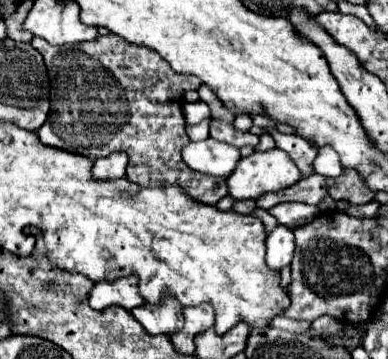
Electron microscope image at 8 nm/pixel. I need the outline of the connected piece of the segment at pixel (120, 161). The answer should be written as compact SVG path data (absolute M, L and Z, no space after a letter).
M113 152L111 156L103 160L95 160L93 166L93 176L95 178L123 178L125 176L125 166L127 166L127 154L123 152Z

